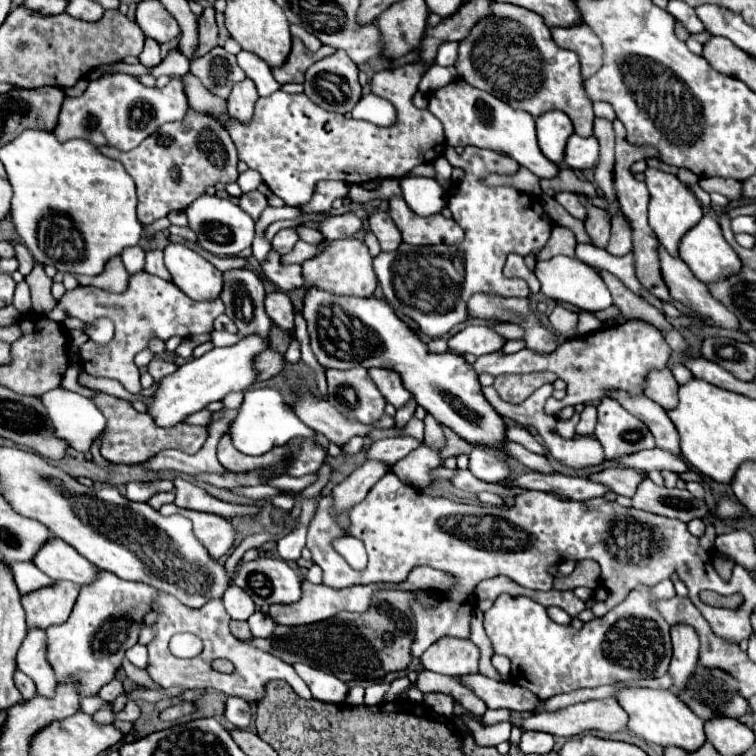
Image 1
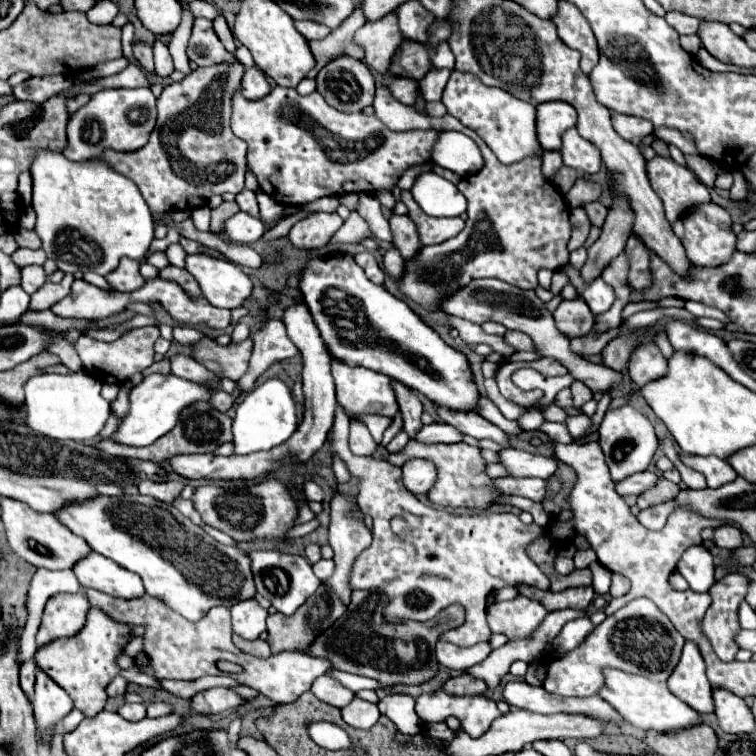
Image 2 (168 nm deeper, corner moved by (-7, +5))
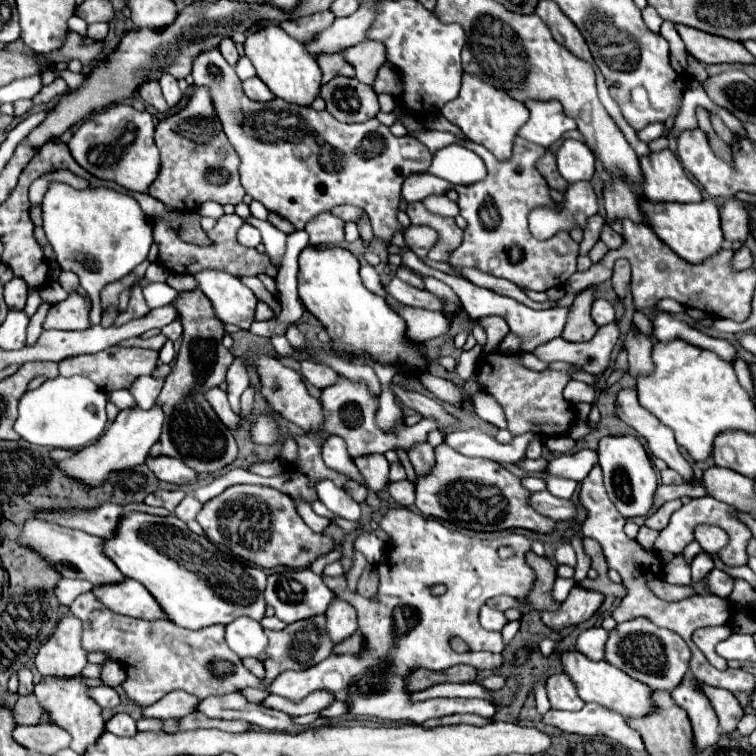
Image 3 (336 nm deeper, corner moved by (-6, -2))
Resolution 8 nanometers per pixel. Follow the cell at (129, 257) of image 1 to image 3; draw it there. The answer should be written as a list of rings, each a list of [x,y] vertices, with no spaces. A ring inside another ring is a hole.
[[[157,282],[157,284],[145,284],[143,286],[143,296],[147,300],[147,306],[151,310],[155,310],[155,308],[173,304],[179,298],[179,292],[173,290],[169,284],[159,284]]]

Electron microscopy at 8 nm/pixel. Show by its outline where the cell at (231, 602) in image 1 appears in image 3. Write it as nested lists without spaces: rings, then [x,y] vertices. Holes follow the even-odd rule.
[[[241,616],[225,626],[225,642],[239,658],[259,658],[267,648],[267,636],[259,622]]]

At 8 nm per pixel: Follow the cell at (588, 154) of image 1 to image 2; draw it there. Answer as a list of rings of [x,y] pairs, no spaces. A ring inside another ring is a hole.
[[[576,127],[568,129],[562,139],[562,159],[564,165],[574,167],[578,173],[598,173],[602,165],[600,151],[588,139],[584,139]]]

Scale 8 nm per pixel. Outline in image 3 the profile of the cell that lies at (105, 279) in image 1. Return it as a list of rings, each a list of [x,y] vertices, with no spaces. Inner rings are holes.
[[[135,284],[133,288],[131,288],[131,300],[129,300],[129,306],[127,306],[127,310],[125,312],[121,312],[119,314],[119,318],[115,318],[115,326],[121,326],[121,324],[127,324],[127,322],[131,322],[131,320],[135,320],[135,318],[141,318],[141,316],[145,316],[149,312],[149,308],[147,308],[147,304],[145,304],[145,300],[143,300],[143,294],[141,294],[141,286],[139,284]]]

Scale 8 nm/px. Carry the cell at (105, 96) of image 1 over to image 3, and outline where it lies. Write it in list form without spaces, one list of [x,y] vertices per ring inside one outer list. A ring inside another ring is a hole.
[[[113,104],[111,108],[105,108],[103,112],[93,114],[89,120],[85,120],[73,134],[69,142],[71,156],[75,162],[85,168],[91,176],[99,180],[111,180],[119,186],[131,190],[149,194],[149,186],[157,180],[161,170],[159,150],[153,142],[153,116],[149,112],[137,112],[129,104]],[[125,132],[133,132],[135,138],[131,144],[121,144],[119,140],[125,136]]]

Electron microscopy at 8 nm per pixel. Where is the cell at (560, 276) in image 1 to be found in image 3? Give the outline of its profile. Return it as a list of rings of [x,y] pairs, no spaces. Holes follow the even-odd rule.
[[[595,300],[591,316],[593,316],[597,326],[605,326],[605,324],[615,322],[615,310],[613,310],[613,306],[607,300]]]

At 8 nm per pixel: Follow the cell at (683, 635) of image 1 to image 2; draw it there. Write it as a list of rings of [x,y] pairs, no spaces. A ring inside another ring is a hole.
[[[686,641],[682,649],[680,663],[676,665],[674,673],[668,677],[668,687],[676,697],[692,705],[698,713],[712,713],[712,687],[706,679],[704,659],[700,655],[700,649],[694,641]]]

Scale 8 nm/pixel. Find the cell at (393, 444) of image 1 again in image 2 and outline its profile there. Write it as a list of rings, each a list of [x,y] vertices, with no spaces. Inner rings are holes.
[[[432,423],[432,425],[422,425],[416,431],[414,439],[420,443],[458,443],[462,441],[462,433],[458,429],[452,429],[450,425]]]

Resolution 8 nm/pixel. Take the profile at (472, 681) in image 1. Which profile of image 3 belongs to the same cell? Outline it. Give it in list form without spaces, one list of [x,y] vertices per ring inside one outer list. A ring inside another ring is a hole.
[[[587,702],[579,712],[549,710],[543,716],[543,722],[559,728],[561,732],[581,734],[581,736],[605,736],[605,738],[617,740],[625,748],[645,752],[645,744],[639,732],[633,730],[621,714],[601,704]]]

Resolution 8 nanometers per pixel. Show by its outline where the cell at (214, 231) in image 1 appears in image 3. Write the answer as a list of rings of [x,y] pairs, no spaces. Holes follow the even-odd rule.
[[[243,224],[239,228],[239,242],[247,248],[255,248],[257,244],[261,244],[261,234],[259,234],[257,228],[253,228],[249,224]]]

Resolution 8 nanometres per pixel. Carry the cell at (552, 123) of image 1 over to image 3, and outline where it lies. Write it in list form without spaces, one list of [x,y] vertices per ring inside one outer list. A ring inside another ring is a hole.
[[[527,100],[525,106],[529,108],[531,118],[519,128],[519,136],[541,144],[543,148],[549,148],[553,142],[561,140],[565,132],[577,128],[575,120],[565,116],[559,100]]]

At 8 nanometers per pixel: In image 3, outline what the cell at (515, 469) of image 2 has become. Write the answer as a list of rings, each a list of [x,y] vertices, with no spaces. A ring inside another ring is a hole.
[[[577,450],[573,454],[561,454],[549,462],[547,474],[571,478],[581,482],[599,464],[597,450]]]

